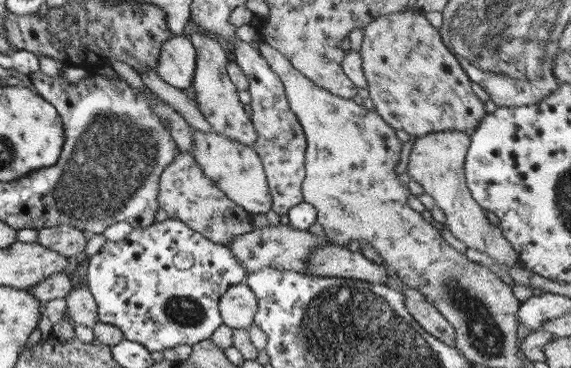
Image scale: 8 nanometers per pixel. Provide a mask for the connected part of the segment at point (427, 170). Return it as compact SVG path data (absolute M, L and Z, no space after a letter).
M444 131L431 132L426 136L413 138L406 149L409 161L407 172L411 179L423 186L425 194L429 194L437 203L437 208L445 213L444 225L455 238L464 242L468 248L486 252L494 260L495 272L508 272L508 268L519 262L518 254L502 233L487 218L485 210L472 198L466 184L464 166L466 154L470 146L470 132Z

